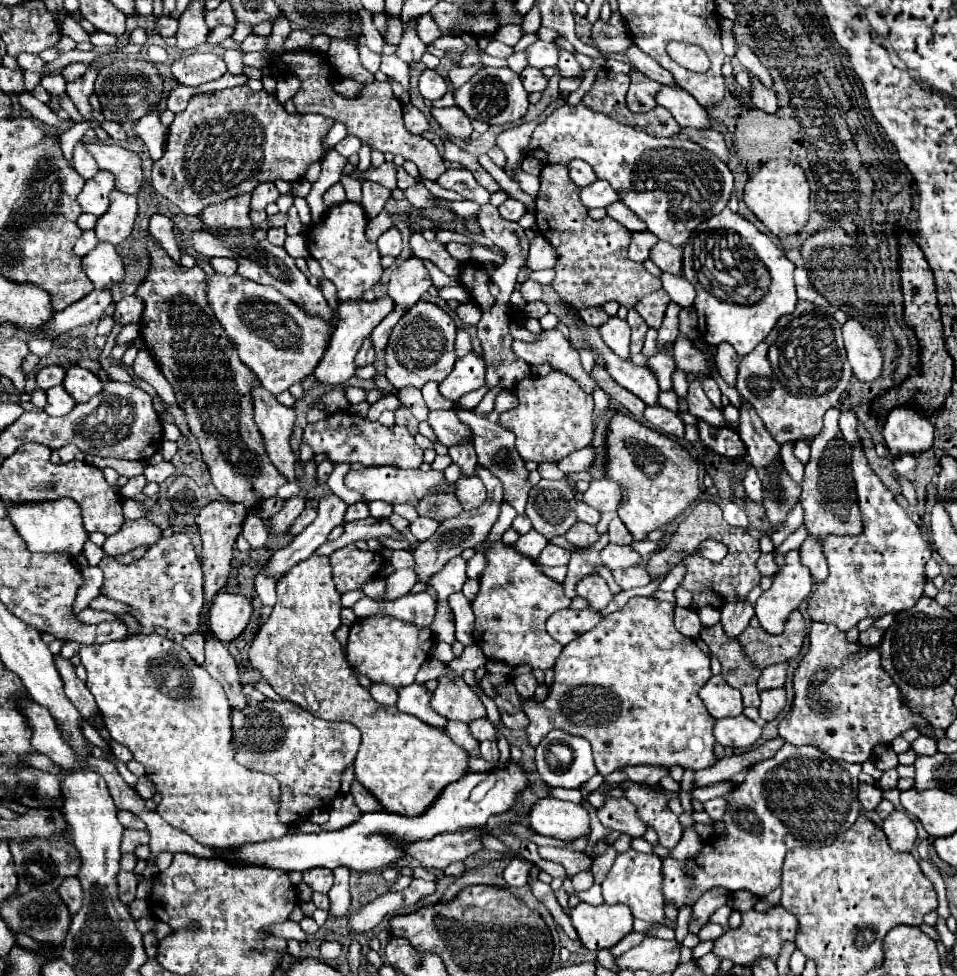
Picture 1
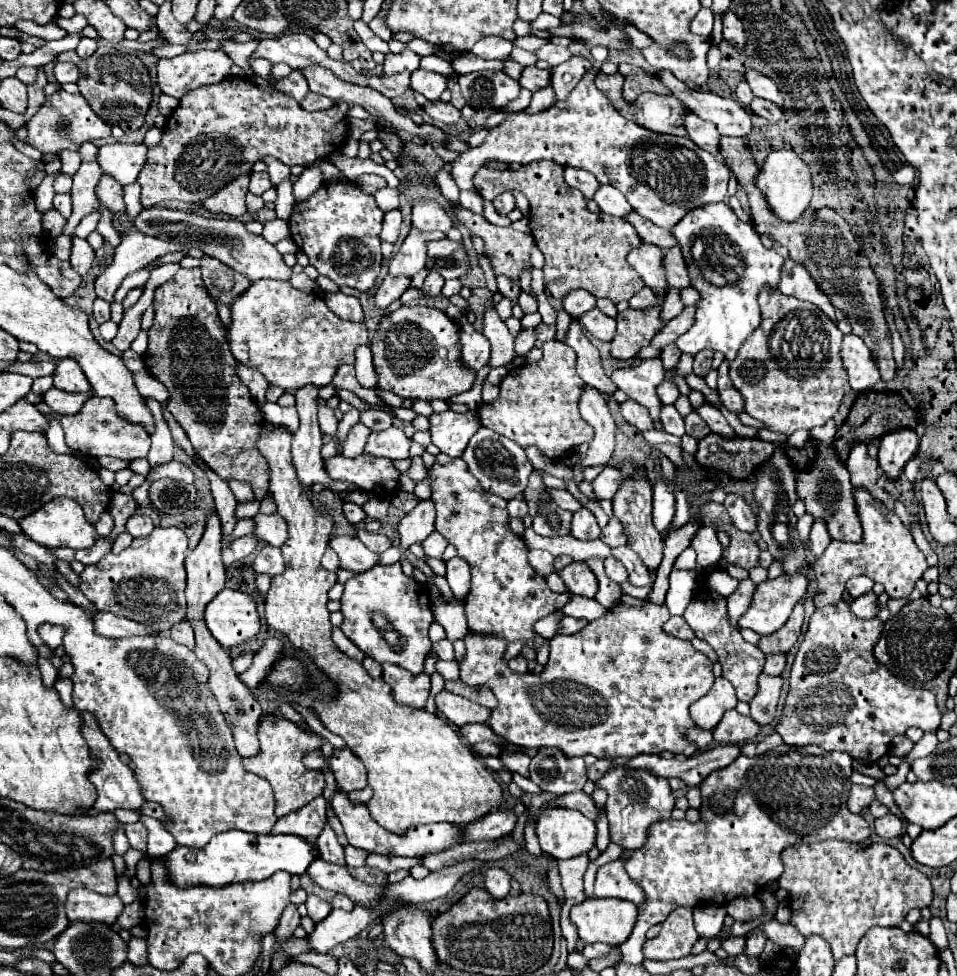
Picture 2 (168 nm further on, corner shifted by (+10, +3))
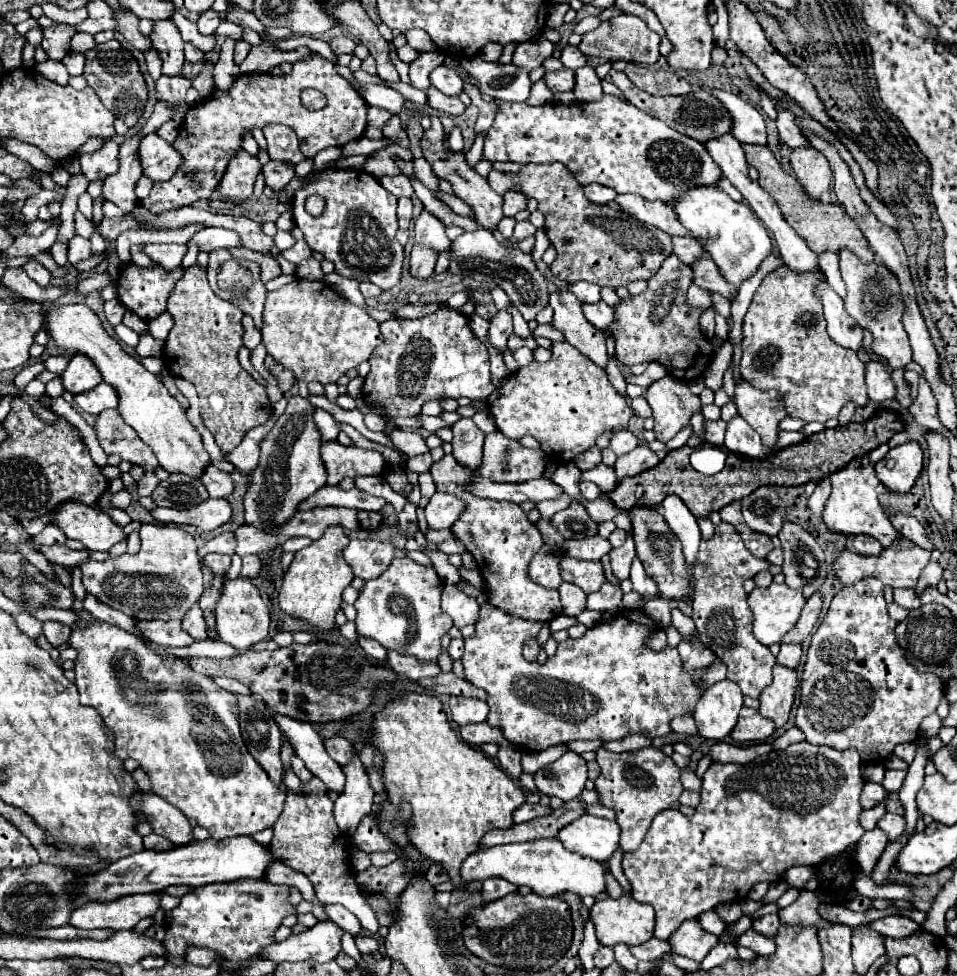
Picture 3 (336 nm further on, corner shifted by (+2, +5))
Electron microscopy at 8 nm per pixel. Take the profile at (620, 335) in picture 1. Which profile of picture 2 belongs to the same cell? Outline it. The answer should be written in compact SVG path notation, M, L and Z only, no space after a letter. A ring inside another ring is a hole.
M592 308L590 312L584 312L580 316L580 322L582 326L592 334L596 336L598 340L602 342L610 342L614 338L614 332L616 332L616 320L614 318L608 318L606 314L602 314L598 308Z

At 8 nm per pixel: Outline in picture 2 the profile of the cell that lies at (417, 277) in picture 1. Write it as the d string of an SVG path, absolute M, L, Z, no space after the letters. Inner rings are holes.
M410 228L404 244L400 246L398 254L390 260L390 274L408 274L414 276L422 268L426 268L426 244L430 240L442 240L446 238L442 232L422 232L416 228Z

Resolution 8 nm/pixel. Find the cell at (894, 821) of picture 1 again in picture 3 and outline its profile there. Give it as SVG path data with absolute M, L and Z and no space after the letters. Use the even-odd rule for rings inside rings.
M886 812L886 814L880 818L878 828L882 828L882 830L886 832L886 836L892 840L892 838L898 838L900 834L904 834L904 830L906 830L906 820L904 820L904 816L900 816L900 814L890 814L890 812Z

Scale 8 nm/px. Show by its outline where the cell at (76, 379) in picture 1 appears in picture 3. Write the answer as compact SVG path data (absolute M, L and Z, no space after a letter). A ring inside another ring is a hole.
M74 354L72 360L68 362L68 368L60 374L60 378L62 378L64 388L72 394L88 392L102 382L100 372L84 354Z

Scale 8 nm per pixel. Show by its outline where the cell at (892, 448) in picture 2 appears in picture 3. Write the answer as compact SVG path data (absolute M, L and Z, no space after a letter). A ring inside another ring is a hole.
M910 440L906 444L890 448L884 460L874 466L874 470L878 480L892 492L908 492L922 470L920 444Z

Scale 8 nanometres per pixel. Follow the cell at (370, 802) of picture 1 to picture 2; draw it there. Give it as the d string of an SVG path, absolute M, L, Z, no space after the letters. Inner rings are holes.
M336 748L330 758L330 768L334 772L340 788L360 790L366 786L366 768L364 764L350 752L350 748Z

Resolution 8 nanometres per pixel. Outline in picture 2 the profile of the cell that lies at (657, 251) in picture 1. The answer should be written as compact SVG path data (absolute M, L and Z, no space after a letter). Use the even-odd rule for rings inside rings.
M678 246L666 250L666 278L670 280L672 288L688 288L690 286L688 268L686 268L682 250Z

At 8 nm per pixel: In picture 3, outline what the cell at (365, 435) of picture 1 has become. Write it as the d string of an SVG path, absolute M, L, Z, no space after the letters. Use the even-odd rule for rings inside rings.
M396 428L396 430L388 432L386 436L392 440L394 448L398 448L400 452L404 452L404 454L410 456L410 458L428 452L428 446L426 446L424 438L422 438L418 432L410 432L410 430L400 430L400 428Z

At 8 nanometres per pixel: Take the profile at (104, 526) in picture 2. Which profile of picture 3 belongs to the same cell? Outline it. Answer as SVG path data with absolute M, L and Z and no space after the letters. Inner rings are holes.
M106 492L106 494L102 494L102 498L98 500L98 504L102 506L102 512L106 512L118 526L126 526L128 522L132 522L132 518L124 512L124 510L120 510L120 508L114 508L112 504L110 504L110 492Z

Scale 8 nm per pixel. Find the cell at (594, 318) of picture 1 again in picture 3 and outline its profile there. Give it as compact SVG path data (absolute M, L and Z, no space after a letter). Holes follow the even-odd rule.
M576 282L568 290L584 304L594 304L600 300L600 288L596 284L590 284L590 282Z

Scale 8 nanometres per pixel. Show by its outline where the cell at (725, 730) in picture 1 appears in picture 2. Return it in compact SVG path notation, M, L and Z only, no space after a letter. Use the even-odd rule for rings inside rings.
M728 710L712 734L714 734L714 740L718 742L742 744L742 742L754 740L758 732L760 732L760 724L756 724L752 718L742 716L736 710Z

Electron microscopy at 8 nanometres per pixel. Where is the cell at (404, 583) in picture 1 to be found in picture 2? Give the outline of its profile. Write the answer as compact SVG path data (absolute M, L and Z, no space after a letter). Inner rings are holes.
M400 564L374 566L370 572L350 578L344 584L342 596L344 624L342 632L368 656L374 656L380 664L392 662L410 672L420 674L424 670L426 654L432 648L428 628L434 622L430 612L430 592L424 584L406 576ZM376 614L386 618L386 626L376 624Z

